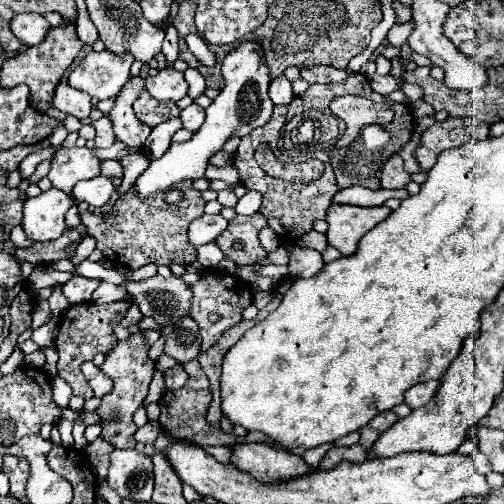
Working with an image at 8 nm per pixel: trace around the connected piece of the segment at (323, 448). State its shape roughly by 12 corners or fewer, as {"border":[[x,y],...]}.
{"border":[[331,444],[309,448],[303,454],[303,462],[317,468]]}

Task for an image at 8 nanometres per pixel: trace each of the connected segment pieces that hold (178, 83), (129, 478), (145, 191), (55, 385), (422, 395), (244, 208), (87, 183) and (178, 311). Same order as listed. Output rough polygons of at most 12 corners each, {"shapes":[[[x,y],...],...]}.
{"shapes":[[[175,68],[143,78],[157,100],[187,96],[187,82]],[[113,450],[107,482],[121,498],[151,500],[151,458]],[[257,42],[223,58],[225,86],[189,142],[135,182],[139,198],[203,178],[231,136],[269,122],[271,76]],[[59,376],[50,382],[53,401],[69,406],[71,387]],[[427,380],[405,392],[409,408],[425,406],[437,388],[437,380]],[[254,190],[238,200],[235,211],[252,216],[259,210],[261,194]],[[103,176],[81,180],[73,188],[77,202],[101,208],[113,194]],[[157,274],[125,288],[161,328],[189,316],[191,288]]]}

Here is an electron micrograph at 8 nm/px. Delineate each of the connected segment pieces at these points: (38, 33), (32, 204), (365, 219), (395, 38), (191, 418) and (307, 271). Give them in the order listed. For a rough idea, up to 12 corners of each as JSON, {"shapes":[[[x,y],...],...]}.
{"shapes":[[[17,14],[11,30],[25,46],[41,44],[49,32],[43,14]],[[51,188],[23,204],[31,242],[57,240],[75,204]],[[331,204],[327,242],[351,256],[383,222],[385,206]],[[395,24],[387,40],[391,46],[383,50],[383,56],[391,60],[401,52],[413,24]],[[199,364],[159,400],[161,426],[199,446],[267,442],[261,432],[236,437],[207,422],[209,380]],[[281,242],[289,274],[311,278],[323,268],[321,252]]]}

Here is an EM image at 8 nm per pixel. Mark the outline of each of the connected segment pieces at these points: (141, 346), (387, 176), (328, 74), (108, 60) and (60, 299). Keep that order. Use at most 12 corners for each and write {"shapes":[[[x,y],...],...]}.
{"shapes":[[[143,334],[119,340],[101,370],[115,382],[97,414],[101,436],[135,448],[133,414],[155,360]],[[393,154],[381,176],[381,188],[405,188],[411,176],[403,158]],[[307,66],[301,78],[309,84],[331,84],[347,78],[345,70]],[[89,52],[67,82],[93,100],[129,80],[131,54]],[[61,284],[53,286],[49,306],[55,318],[67,312],[70,304]]]}

